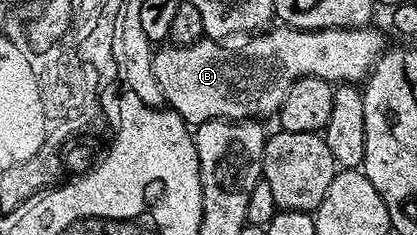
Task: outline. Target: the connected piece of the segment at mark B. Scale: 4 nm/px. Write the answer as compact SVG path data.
M278 24L234 47L214 40L189 42L187 46L166 44L155 49L152 72L165 105L191 127L217 118L232 122L266 120L269 114L277 115L297 78L322 78L331 84L361 83L378 63L383 49L381 36L370 29L293 30Z

